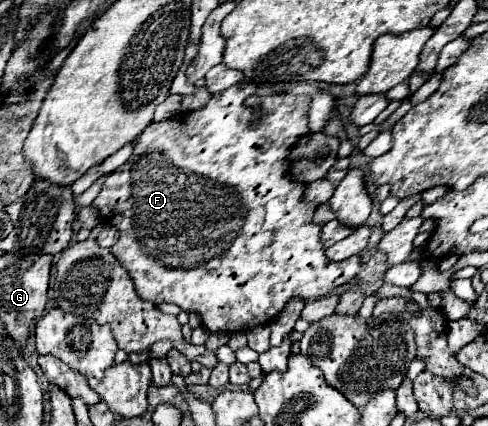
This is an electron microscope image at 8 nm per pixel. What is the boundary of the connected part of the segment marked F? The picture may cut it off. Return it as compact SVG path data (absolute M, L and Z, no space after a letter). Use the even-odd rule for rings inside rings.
M242 80L234 86L230 86L228 90L224 90L222 94L214 94L212 100L196 110L196 112L186 112L186 114L178 114L172 116L164 122L154 122L150 124L150 128L146 128L146 132L142 132L134 154L130 156L130 160L120 166L118 170L114 170L108 180L104 182L100 194L96 196L96 200L92 202L98 210L104 222L112 224L118 228L120 238L118 242L110 248L114 258L128 270L128 274L134 280L136 292L142 300L148 300L152 304L160 304L160 302L170 302L180 306L186 312L198 312L206 330L212 334L232 334L232 332L246 332L258 324L268 324L270 320L274 320L282 308L292 300L292 298L300 298L304 302L308 300L316 300L320 296L330 294L336 286L342 286L346 282L350 282L362 266L362 258L360 256L350 256L342 262L330 262L328 258L324 258L324 248L320 242L320 230L322 226L316 226L312 222L314 210L316 206L310 204L308 200L302 198L302 184L294 184L290 180L290 176L286 176L286 156L290 152L290 148L298 142L298 136L304 136L308 132L308 104L310 98L308 96L276 96L276 94L264 94L260 98L260 110L262 110L262 120L258 126L250 126L250 118L252 118L252 108L248 108L244 102L246 98L254 94L254 84L248 80Z

